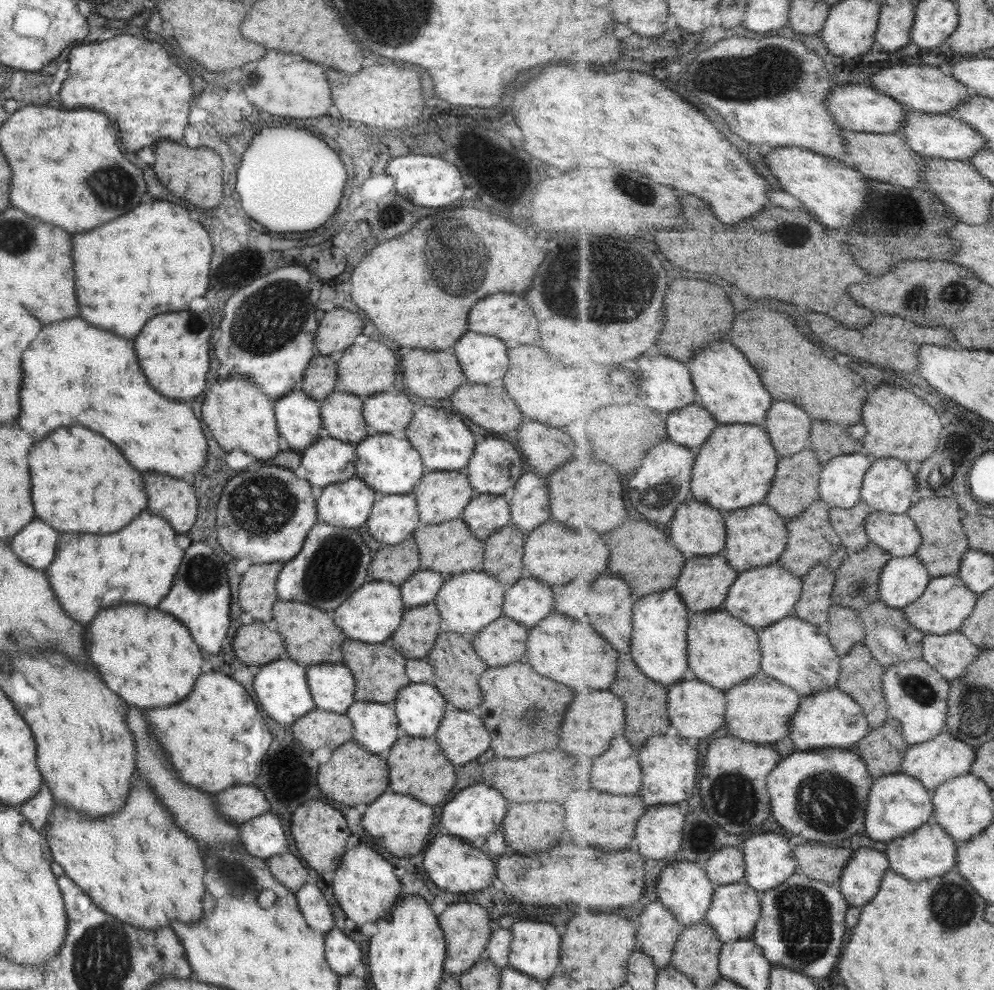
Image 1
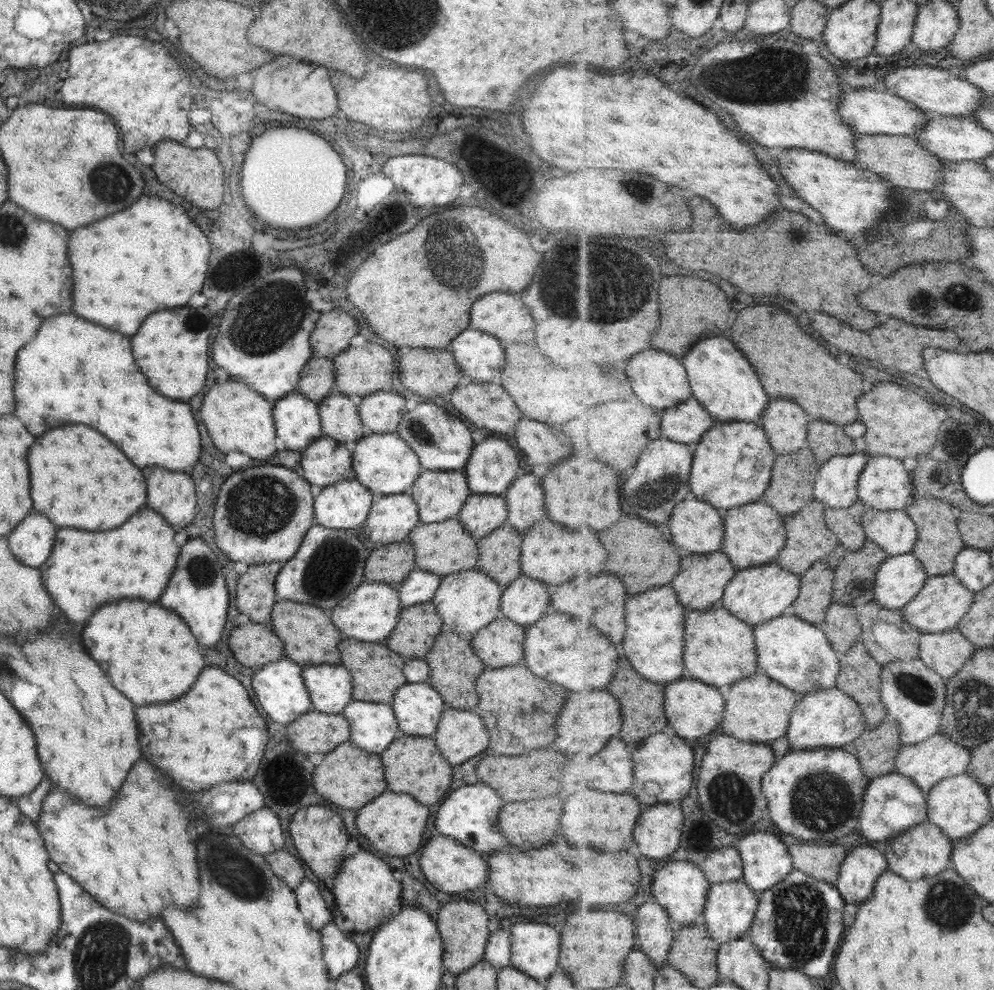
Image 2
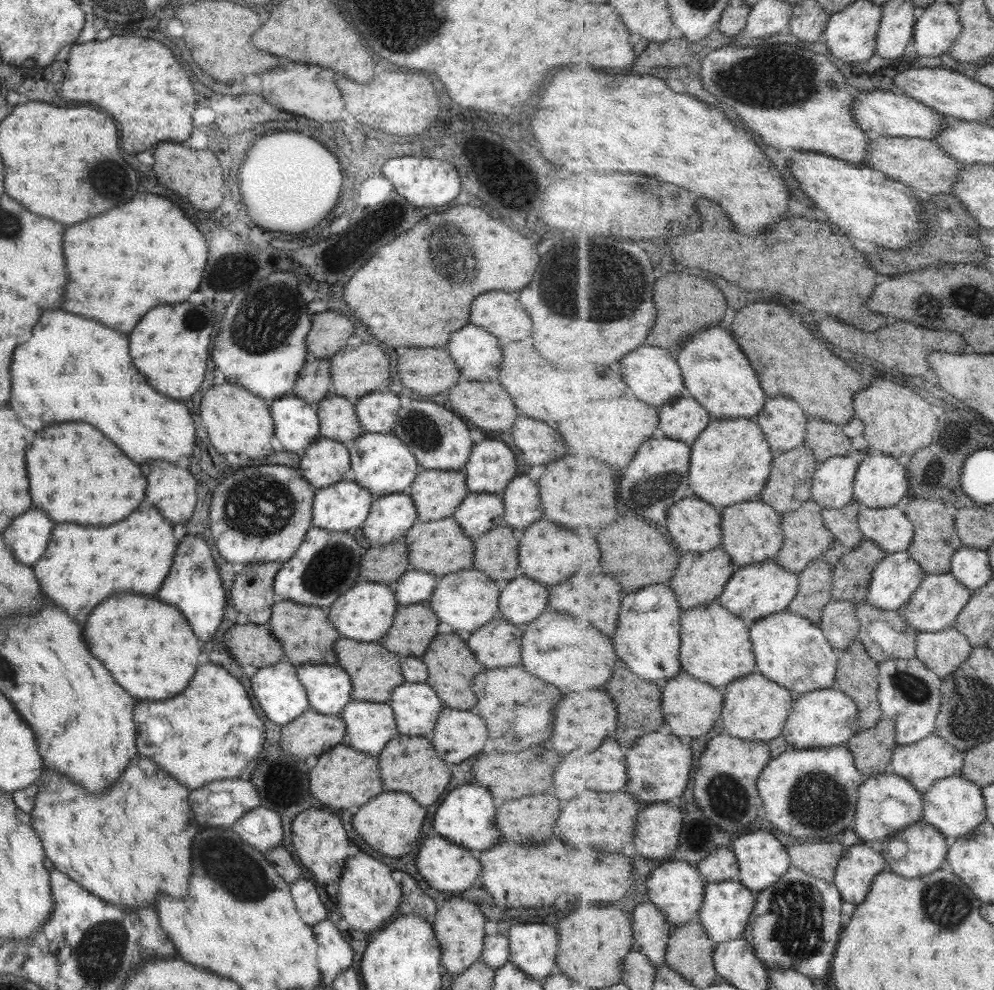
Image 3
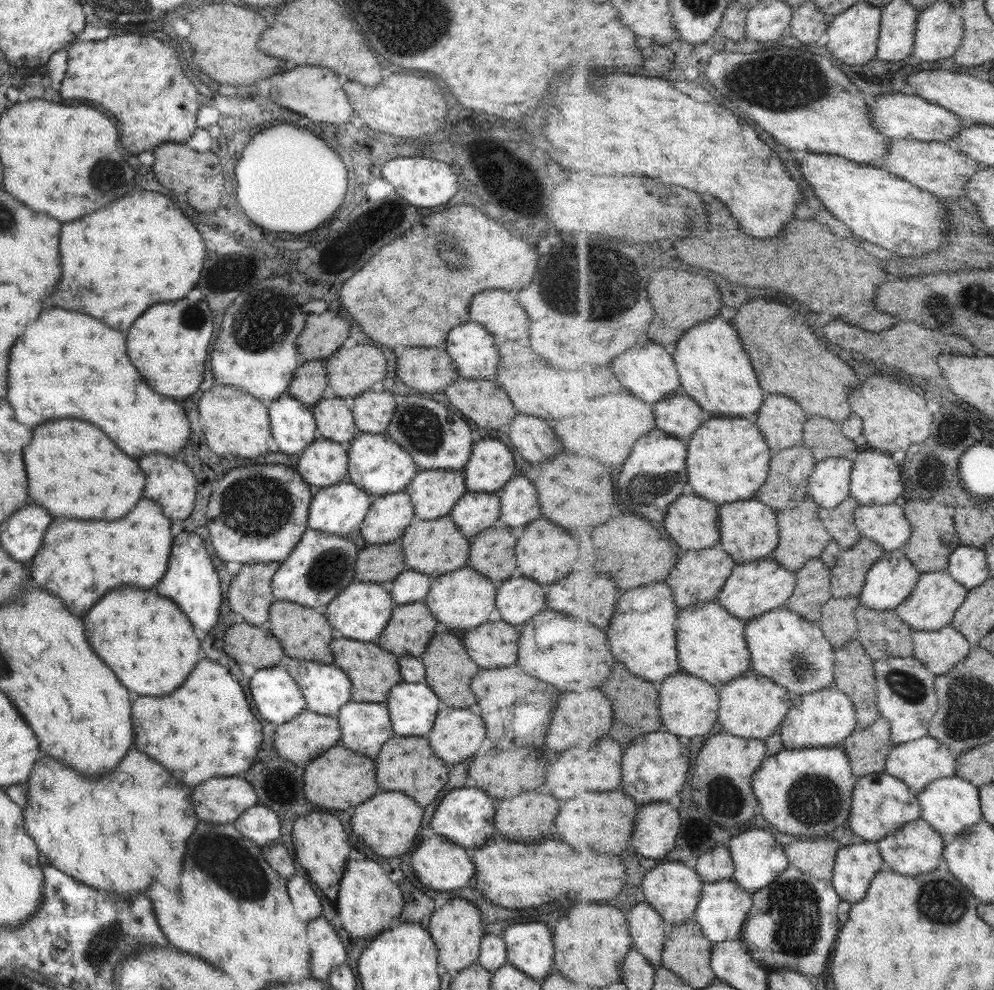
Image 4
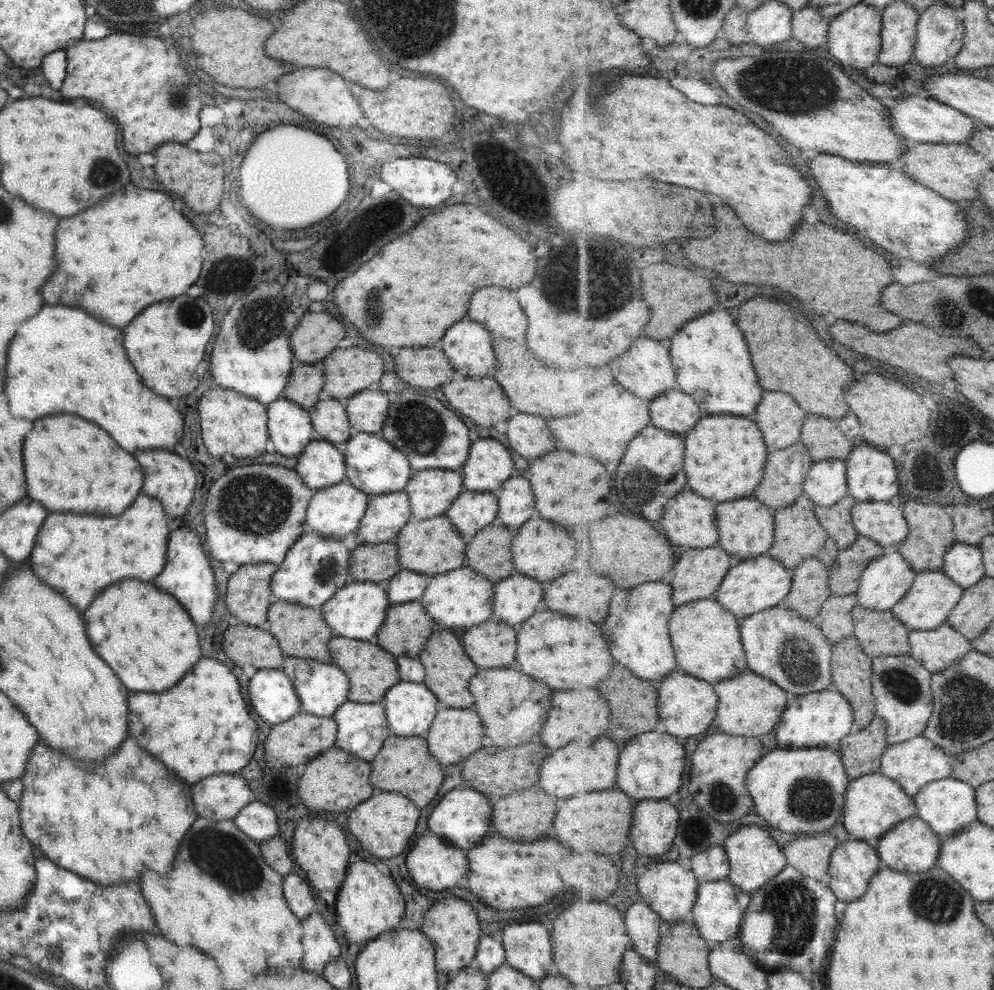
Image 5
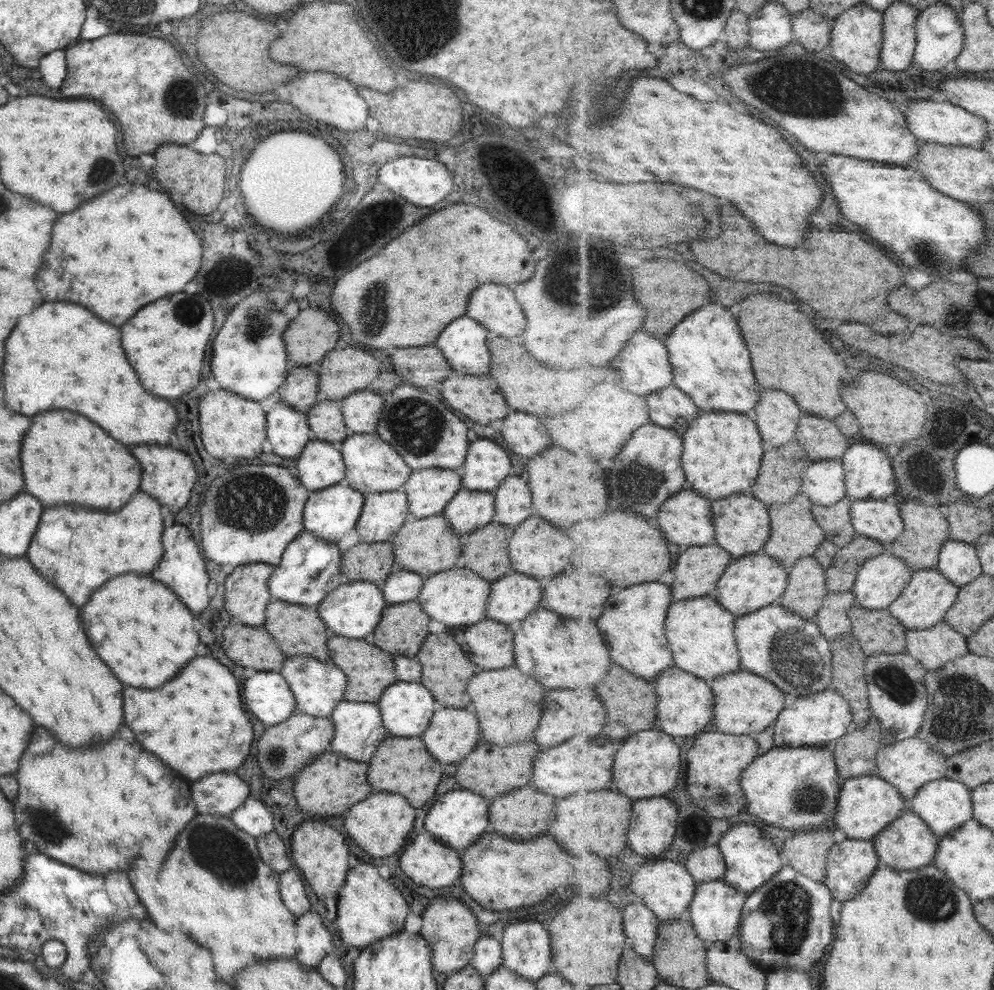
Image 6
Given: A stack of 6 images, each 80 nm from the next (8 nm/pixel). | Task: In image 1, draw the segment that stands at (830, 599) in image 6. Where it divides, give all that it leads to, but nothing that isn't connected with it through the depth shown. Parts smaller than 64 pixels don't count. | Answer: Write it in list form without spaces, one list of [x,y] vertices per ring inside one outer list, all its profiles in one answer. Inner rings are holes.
[[[833,604],[828,623],[827,635],[841,656],[851,652],[857,643],[864,642],[866,628],[857,610]]]

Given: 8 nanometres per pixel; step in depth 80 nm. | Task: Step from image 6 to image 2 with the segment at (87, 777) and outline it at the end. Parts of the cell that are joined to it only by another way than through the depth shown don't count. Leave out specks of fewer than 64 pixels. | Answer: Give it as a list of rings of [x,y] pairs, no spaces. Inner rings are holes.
[[[139,758],[129,768],[129,772],[127,772],[121,788],[113,796],[113,800],[107,806],[101,806],[101,808],[83,806],[81,802],[77,802],[75,796],[59,790],[57,785],[49,785],[49,790],[44,794],[40,802],[40,811],[35,824],[35,828],[39,831],[44,842],[49,861],[55,863],[59,867],[60,872],[69,876],[70,880],[73,880],[84,892],[89,893],[101,906],[109,909],[109,912],[115,912],[115,914],[123,916],[123,918],[129,916],[127,920],[141,922],[141,920],[147,920],[149,916],[159,916],[157,912],[161,912],[161,909],[164,907],[163,904],[171,903],[184,909],[197,903],[197,866],[195,866],[195,844],[193,844],[193,840],[197,840],[197,838],[191,838],[191,828],[193,826],[189,824],[189,814],[183,810],[183,804],[179,802],[179,796],[165,784],[163,776],[153,766],[149,766],[145,760]]]

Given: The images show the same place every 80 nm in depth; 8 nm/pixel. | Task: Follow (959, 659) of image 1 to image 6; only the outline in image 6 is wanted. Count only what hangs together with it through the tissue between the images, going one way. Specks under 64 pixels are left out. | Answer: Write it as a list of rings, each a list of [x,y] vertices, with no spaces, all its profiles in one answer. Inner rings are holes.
[[[945,620],[928,629],[908,629],[906,644],[907,652],[929,671],[971,653],[967,637]]]

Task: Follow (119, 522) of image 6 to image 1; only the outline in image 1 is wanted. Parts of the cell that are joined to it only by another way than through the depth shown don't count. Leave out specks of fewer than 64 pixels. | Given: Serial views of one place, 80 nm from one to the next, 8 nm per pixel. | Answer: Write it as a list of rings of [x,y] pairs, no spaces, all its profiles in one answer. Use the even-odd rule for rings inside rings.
[[[141,512],[121,532],[91,536],[91,534],[59,534],[57,552],[44,568],[57,602],[71,620],[87,624],[99,610],[105,594],[115,590],[117,598],[111,604],[139,602],[155,608],[169,590],[183,550],[173,544],[175,532],[156,514]],[[145,550],[145,560],[139,560]]]

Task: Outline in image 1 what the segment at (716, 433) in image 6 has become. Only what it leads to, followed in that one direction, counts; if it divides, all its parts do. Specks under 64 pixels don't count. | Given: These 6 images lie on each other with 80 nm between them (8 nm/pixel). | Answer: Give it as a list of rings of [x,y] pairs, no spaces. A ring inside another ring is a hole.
[[[722,423],[712,433],[708,442],[696,451],[692,472],[694,498],[724,513],[763,504],[781,457],[766,429],[753,424]]]

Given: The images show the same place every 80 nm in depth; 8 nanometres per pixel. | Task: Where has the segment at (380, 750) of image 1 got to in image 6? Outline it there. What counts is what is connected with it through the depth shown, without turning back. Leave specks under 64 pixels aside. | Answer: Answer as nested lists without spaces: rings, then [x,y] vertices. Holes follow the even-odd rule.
[[[341,700],[331,711],[329,719],[334,730],[333,738],[330,740],[330,750],[355,762],[367,762],[385,734],[378,708],[374,703]]]

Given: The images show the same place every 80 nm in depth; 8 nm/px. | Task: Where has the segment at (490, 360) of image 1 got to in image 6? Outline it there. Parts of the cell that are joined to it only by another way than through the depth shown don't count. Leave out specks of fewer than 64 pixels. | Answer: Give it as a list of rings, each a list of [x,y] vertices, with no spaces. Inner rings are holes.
[[[461,316],[449,322],[437,336],[435,344],[457,374],[487,372],[490,358],[485,346],[485,328],[475,320]]]

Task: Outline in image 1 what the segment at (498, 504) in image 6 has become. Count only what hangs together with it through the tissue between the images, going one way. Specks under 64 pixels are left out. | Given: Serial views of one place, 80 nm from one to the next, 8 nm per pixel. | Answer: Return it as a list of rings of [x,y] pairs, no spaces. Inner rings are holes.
[[[521,474],[507,494],[510,520],[517,529],[533,530],[549,518],[545,478],[535,474]]]

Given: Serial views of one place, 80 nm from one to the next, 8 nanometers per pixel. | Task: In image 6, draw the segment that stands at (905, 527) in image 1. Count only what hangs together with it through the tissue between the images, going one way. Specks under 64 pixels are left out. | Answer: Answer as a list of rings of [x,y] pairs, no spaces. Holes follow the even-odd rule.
[[[852,499],[850,514],[859,534],[883,544],[894,543],[905,532],[900,504],[889,504],[884,500]]]

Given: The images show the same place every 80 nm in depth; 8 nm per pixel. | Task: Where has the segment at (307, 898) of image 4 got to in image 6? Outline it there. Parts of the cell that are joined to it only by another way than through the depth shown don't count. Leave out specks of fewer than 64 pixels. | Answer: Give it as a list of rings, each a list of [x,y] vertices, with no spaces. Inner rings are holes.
[[[292,869],[279,874],[278,878],[281,902],[296,918],[311,910],[309,900],[305,897],[303,882]]]

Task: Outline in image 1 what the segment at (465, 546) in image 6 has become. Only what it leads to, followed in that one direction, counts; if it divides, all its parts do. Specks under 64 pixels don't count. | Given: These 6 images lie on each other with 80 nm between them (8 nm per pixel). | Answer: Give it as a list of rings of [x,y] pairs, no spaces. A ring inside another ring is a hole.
[[[509,523],[490,534],[483,545],[481,571],[493,577],[501,584],[513,584],[521,570],[521,548],[523,548],[523,532]]]

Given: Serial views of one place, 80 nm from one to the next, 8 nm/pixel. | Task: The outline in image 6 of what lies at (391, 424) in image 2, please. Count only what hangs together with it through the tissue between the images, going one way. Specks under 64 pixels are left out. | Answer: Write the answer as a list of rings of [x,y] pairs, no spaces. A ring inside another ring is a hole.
[[[359,390],[359,392],[350,392],[339,402],[347,436],[375,431],[375,424],[380,415],[379,410],[383,406],[379,396],[383,396],[383,393]]]

